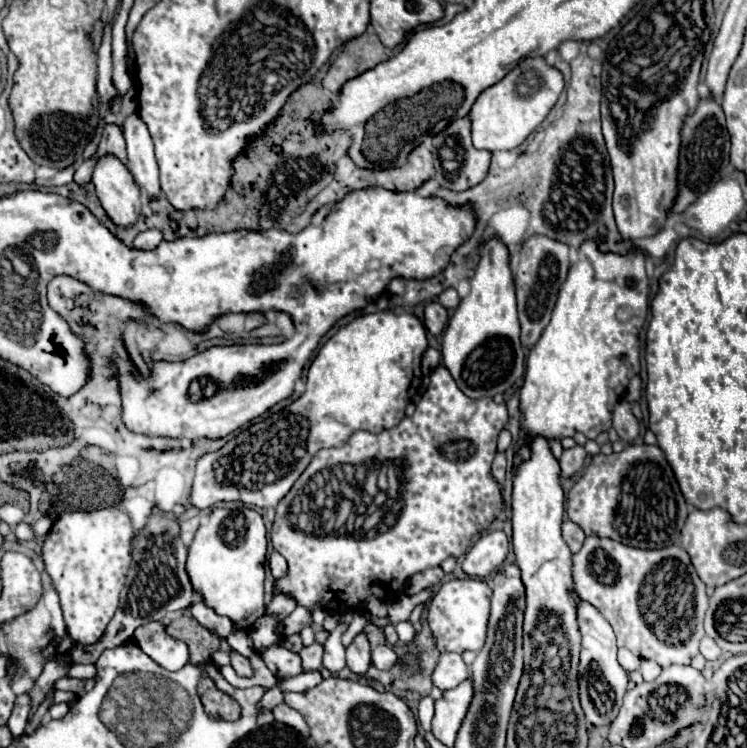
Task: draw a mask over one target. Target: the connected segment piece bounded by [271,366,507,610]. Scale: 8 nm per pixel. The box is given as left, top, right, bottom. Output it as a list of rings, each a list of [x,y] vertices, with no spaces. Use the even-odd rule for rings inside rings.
[[[437,366],[431,374],[431,384],[425,390],[423,398],[419,400],[417,410],[411,418],[403,418],[395,428],[383,430],[379,434],[355,432],[341,448],[319,450],[317,456],[313,456],[311,464],[305,468],[305,472],[299,476],[299,480],[293,484],[289,494],[277,504],[271,542],[273,548],[289,562],[289,574],[277,580],[275,590],[293,594],[297,602],[301,606],[307,606],[309,610],[313,610],[313,606],[319,602],[319,596],[331,602],[339,600],[351,608],[357,608],[369,596],[391,600],[391,594],[393,596],[403,594],[407,580],[415,572],[439,566],[449,556],[455,558],[463,556],[473,546],[477,536],[491,526],[491,522],[497,518],[497,512],[501,512],[503,508],[501,488],[491,476],[491,462],[497,452],[497,436],[505,428],[505,424],[507,424],[505,404],[495,404],[491,398],[473,400],[465,396],[457,388],[449,370],[445,366]],[[369,460],[399,462],[399,492],[397,496],[389,496],[387,526],[377,534],[357,532],[355,536],[355,532],[343,532],[343,530],[327,532],[323,524],[315,524],[315,514],[307,512],[311,508],[307,506],[307,488],[305,488],[309,480],[323,468],[331,468],[335,464],[361,466]]]

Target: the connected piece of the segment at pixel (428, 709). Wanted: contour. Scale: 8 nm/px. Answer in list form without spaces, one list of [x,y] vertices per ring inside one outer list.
[[[425,696],[421,702],[419,702],[419,714],[417,714],[421,726],[425,732],[431,732],[431,720],[433,720],[433,698],[431,696]]]

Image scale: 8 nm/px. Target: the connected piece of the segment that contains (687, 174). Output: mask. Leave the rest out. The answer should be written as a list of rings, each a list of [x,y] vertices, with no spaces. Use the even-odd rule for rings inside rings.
[[[709,94],[699,100],[697,108],[691,116],[685,116],[681,126],[681,152],[679,152],[679,168],[677,168],[677,196],[669,210],[669,214],[681,214],[689,208],[697,196],[705,194],[713,184],[721,180],[721,174],[729,166],[729,148],[731,136],[725,126],[725,112],[721,104]]]

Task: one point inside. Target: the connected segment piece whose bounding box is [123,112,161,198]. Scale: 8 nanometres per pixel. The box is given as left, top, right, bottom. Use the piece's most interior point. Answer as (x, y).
(142, 164)

